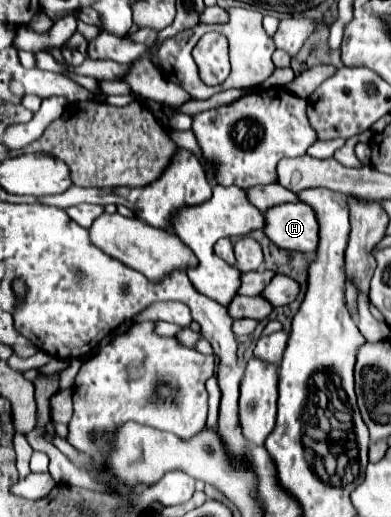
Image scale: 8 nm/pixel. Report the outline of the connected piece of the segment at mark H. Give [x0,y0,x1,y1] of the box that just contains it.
[265,203,319,253]

